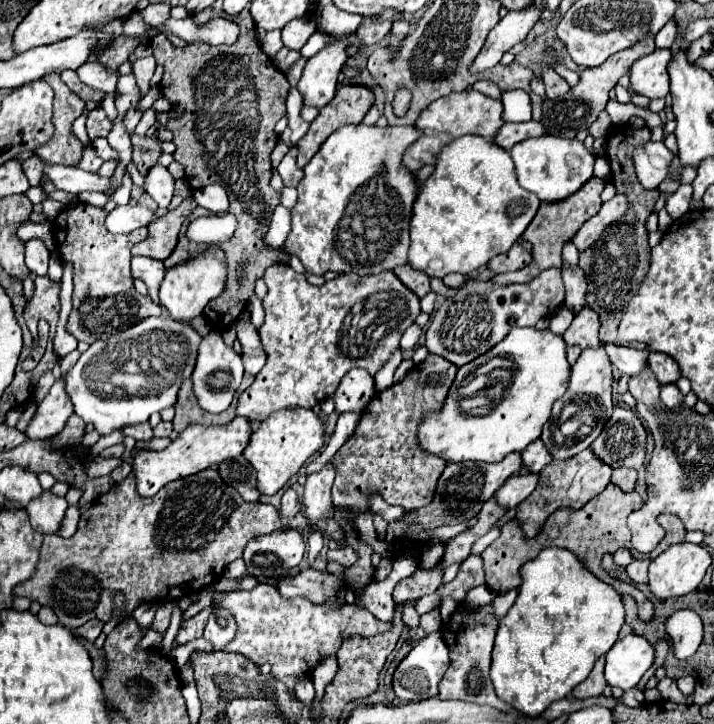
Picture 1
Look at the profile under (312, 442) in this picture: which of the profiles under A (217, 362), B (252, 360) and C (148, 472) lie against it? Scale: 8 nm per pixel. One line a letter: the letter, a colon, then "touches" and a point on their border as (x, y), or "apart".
A: apart
B: apart
C: touches (247, 444)

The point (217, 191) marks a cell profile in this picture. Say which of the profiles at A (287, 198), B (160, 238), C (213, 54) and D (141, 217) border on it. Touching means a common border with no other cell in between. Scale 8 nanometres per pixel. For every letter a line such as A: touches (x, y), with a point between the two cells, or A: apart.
A: apart
B: touches (194, 200)
C: touches (223, 187)
D: apart

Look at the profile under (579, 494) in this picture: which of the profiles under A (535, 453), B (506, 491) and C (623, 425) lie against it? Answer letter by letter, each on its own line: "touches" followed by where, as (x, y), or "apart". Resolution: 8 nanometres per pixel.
A: touches (546, 465)
B: touches (532, 491)
C: touches (600, 459)

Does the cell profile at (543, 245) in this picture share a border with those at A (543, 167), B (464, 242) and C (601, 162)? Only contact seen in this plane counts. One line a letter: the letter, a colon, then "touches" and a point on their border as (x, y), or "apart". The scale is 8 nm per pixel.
A: touches (570, 195)
B: touches (531, 222)
C: touches (601, 177)

